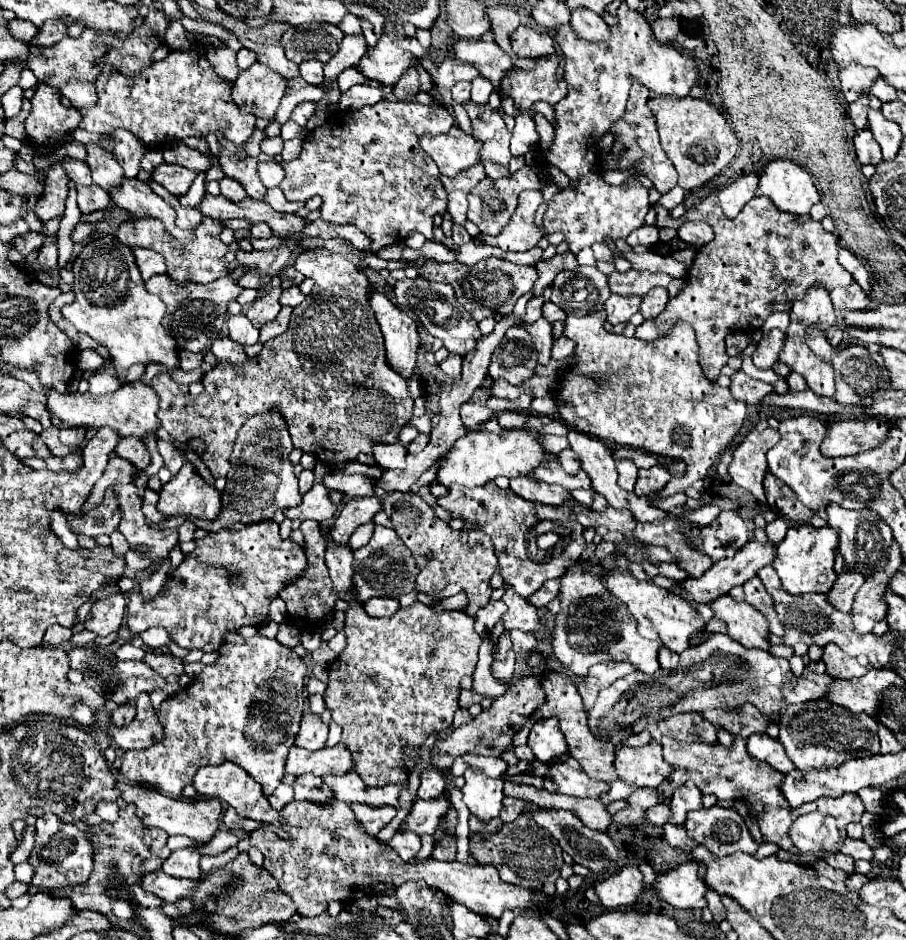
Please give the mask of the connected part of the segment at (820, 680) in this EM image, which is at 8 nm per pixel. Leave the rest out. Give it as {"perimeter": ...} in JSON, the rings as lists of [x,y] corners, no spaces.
{"perimeter":[[[808,668],[804,670],[802,678],[798,678],[798,686],[794,690],[786,690],[786,702],[810,702],[810,700],[824,700],[824,694],[830,688],[832,678],[828,674],[814,674]]]}

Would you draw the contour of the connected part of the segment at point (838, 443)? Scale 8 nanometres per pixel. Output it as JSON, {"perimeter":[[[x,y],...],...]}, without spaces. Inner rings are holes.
{"perimeter":[[[880,418],[866,420],[838,420],[828,424],[828,436],[822,442],[822,454],[852,456],[858,452],[870,452],[878,444],[886,442],[890,426]]]}

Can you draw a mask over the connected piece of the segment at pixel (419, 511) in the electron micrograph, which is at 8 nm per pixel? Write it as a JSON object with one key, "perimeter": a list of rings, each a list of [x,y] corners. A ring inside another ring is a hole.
{"perimeter":[[[402,492],[390,494],[384,500],[384,512],[390,516],[398,538],[408,546],[408,550],[414,554],[418,562],[418,570],[422,576],[414,584],[416,590],[426,594],[438,594],[438,590],[446,588],[452,582],[458,582],[468,596],[468,604],[464,612],[476,618],[476,612],[482,606],[486,606],[492,596],[490,578],[496,572],[496,554],[490,538],[486,538],[486,534],[478,530],[470,530],[470,532],[450,530],[450,526],[444,520],[440,520],[418,494],[402,494]],[[428,554],[432,554],[430,560],[426,558]]]}

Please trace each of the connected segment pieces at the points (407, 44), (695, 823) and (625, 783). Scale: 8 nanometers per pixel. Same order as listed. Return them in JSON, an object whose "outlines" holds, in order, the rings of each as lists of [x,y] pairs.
{"outlines":[[[[382,32],[376,48],[368,48],[368,56],[362,56],[358,70],[384,86],[396,86],[404,72],[420,64],[420,58],[430,58],[436,64],[434,50],[422,48],[416,38]]],[[[712,806],[690,812],[684,828],[692,840],[704,844],[712,854],[720,858],[738,850],[754,854],[758,848],[746,828],[744,818],[732,808]]],[[[656,740],[642,748],[618,748],[614,768],[616,780],[608,782],[610,790],[598,798],[602,804],[610,804],[612,800],[627,800],[639,787],[658,788],[672,772],[670,764],[662,758],[662,746]]]]}

